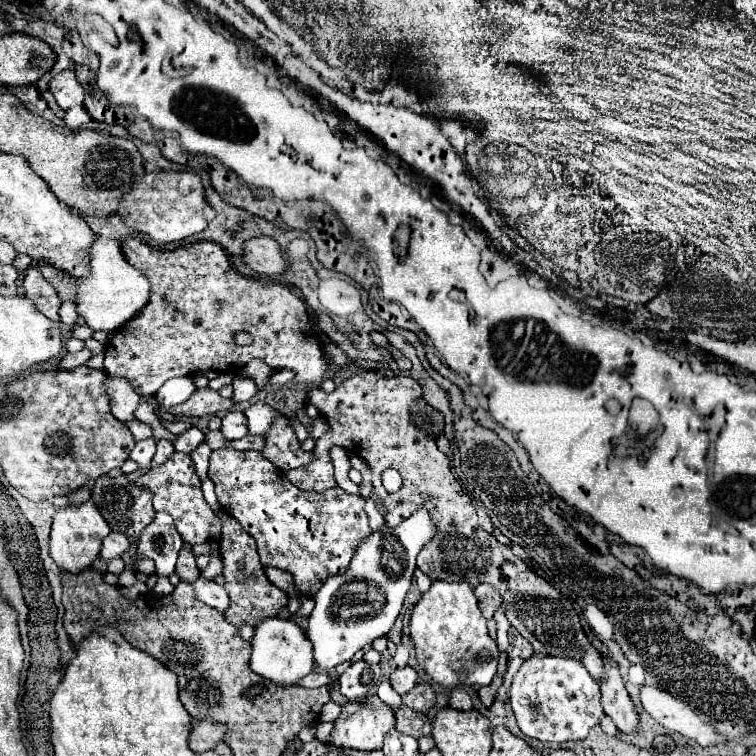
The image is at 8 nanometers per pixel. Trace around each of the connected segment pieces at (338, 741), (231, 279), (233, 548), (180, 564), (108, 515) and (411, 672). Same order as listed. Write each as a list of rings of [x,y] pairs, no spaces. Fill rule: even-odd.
[[[367,695],[363,701],[345,703],[341,707],[339,717],[333,721],[333,733],[329,737],[329,743],[335,747],[349,747],[359,751],[375,751],[381,749],[383,737],[395,727],[395,713],[391,707],[387,707],[377,695]]]
[[[129,237],[121,243],[127,261],[143,271],[151,281],[151,299],[145,309],[125,323],[125,327],[117,329],[105,349],[105,371],[113,377],[129,379],[129,385],[141,397],[153,397],[157,389],[171,377],[185,377],[197,371],[221,371],[233,373],[235,369],[243,369],[249,359],[265,359],[271,369],[293,369],[297,383],[303,385],[319,385],[327,371],[329,363],[325,361],[321,341],[311,329],[309,313],[303,299],[299,299],[289,285],[275,281],[259,281],[245,277],[233,271],[227,251],[209,241],[201,241],[189,247],[179,247],[173,251],[149,247],[137,237]],[[237,331],[247,331],[253,337],[253,343],[247,347],[239,347],[233,341]]]
[[[229,517],[221,529],[221,561],[223,561],[223,577],[225,589],[231,597],[231,605],[225,613],[225,619],[237,627],[253,625],[257,627],[261,621],[269,617],[277,617],[287,607],[287,593],[273,587],[265,577],[265,567],[259,563],[259,555],[255,549],[253,537],[233,519]]]
[[[185,545],[179,553],[179,559],[177,559],[177,577],[181,581],[187,581],[187,583],[193,583],[195,577],[199,575],[199,569],[197,569],[197,563],[195,563],[195,555],[191,551],[189,545]]]
[[[101,475],[97,481],[95,481],[95,487],[91,491],[91,501],[97,505],[97,509],[101,509],[105,521],[109,523],[109,527],[113,531],[119,531],[123,533],[131,545],[137,543],[141,531],[153,521],[155,517],[155,509],[151,505],[151,499],[153,499],[153,493],[149,493],[147,487],[137,487],[133,481],[129,481],[125,475],[117,477],[117,479],[111,479],[109,475]]]
[[[401,667],[401,669],[395,669],[389,677],[389,683],[393,685],[393,689],[399,693],[399,695],[405,695],[413,689],[413,685],[417,683],[417,673],[413,667]]]

